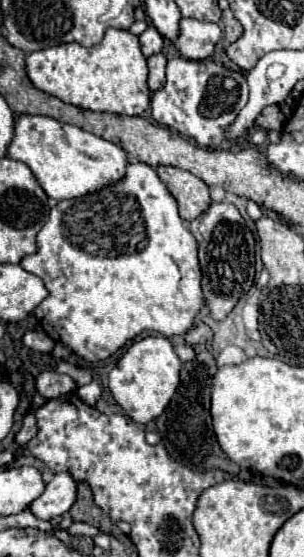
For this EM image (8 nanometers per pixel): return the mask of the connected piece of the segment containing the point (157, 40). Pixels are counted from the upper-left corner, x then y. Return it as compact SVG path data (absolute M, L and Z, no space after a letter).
M150 26L144 34L138 36L140 38L140 46L142 46L142 54L148 58L148 56L154 56L154 54L160 54L162 52L162 46L164 46L164 38L158 34L158 30L154 26Z

